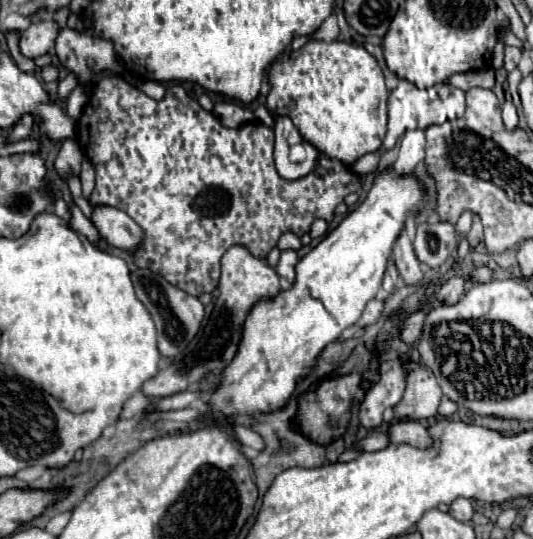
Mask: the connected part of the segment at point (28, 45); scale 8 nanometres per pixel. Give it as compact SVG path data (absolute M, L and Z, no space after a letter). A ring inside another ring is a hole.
M55 20L31 22L31 26L21 32L21 42L19 42L21 52L27 58L37 58L37 56L49 54L55 46L57 32L59 32L59 26Z

